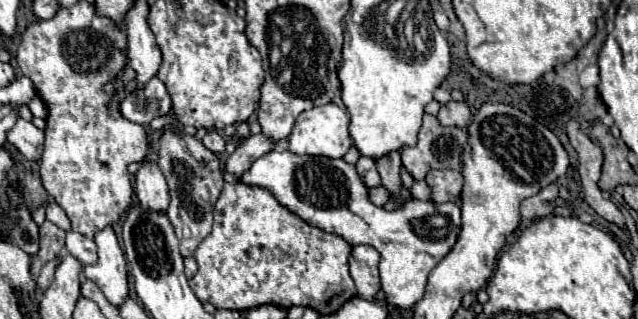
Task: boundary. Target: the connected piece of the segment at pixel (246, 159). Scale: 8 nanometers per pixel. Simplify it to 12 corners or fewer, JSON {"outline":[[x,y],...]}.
{"outline":[[250,136],[228,156],[224,172],[240,178],[276,144]]}

